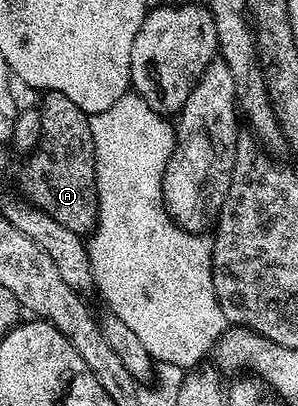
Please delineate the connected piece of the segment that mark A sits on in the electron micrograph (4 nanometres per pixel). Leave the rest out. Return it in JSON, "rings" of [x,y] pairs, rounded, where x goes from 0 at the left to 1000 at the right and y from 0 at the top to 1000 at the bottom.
{"rings":[[[154,227],[141,236],[144,256],[128,256],[138,298],[138,337],[131,360],[104,374],[77,411],[77,433],[64,441],[74,488],[107,510],[148,520],[178,534],[178,544],[205,544],[218,564],[245,564],[245,574],[292,584],[315,569],[332,544],[332,478],[319,453],[319,360],[305,335],[305,296],[268,264],[245,259],[218,229]]]}

